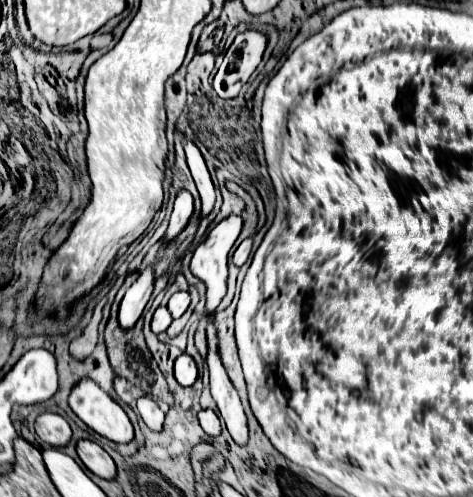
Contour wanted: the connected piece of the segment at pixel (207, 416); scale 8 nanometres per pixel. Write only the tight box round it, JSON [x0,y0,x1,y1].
[199,410,221,436]

